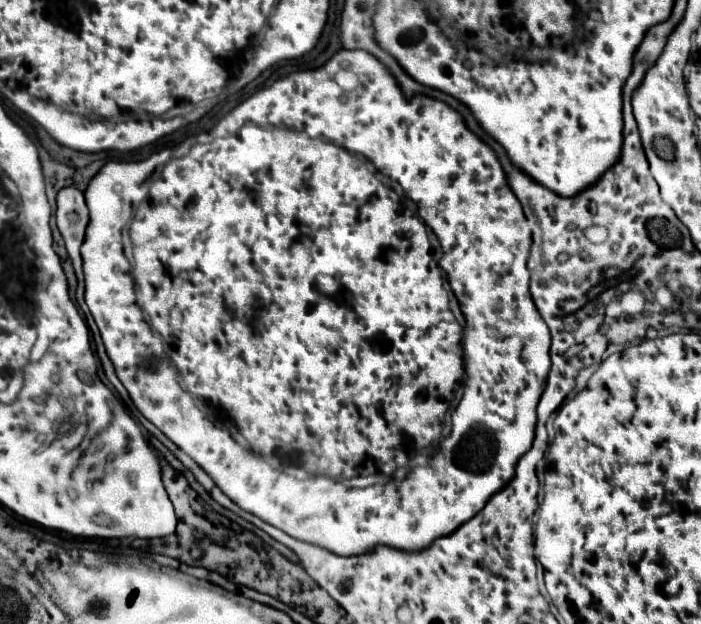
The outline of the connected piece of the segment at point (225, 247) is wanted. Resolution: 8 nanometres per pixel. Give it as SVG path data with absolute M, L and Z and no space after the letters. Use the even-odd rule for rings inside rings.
M338 50L326 64L318 66L318 68L312 68L312 70L298 70L298 72L290 72L286 76L282 76L280 80L276 80L272 86L266 86L258 92L254 92L248 100L244 100L242 104L238 104L234 110L222 117L218 123L207 132L208 138L216 138L216 140L210 142L210 144L198 144L204 140L204 134L200 136L188 136L184 142L180 142L176 146L176 152L180 154L186 154L190 150L190 146L194 146L186 156L182 158L176 158L170 160L164 164L160 163L160 153L169 149L170 147L163 148L163 150L152 154L151 157L141 161L109 161L108 164L104 164L100 168L100 172L88 182L88 188L84 192L86 196L86 204L88 204L88 210L90 210L90 222L86 226L86 238L84 238L84 244L82 244L82 254L84 254L84 276L86 276L86 304L96 320L96 326L100 328L100 336L104 340L104 346L106 346L106 354L108 358L112 360L114 364L114 370L116 370L116 376L120 378L120 382L124 384L124 388L128 390L132 402L136 404L136 408L140 410L140 414L150 420L162 434L166 434L180 450L184 450L188 456L192 456L192 460L196 464L200 464L200 468L204 468L206 474L210 474L210 478L214 480L214 484L234 502L238 504L242 510L262 518L264 522L272 524L274 528L280 528L282 532L290 534L292 538L296 540L302 540L302 542L308 542L308 544L314 544L314 546L320 546L320 548L326 548L338 556L358 556L358 554L368 554L372 552L374 548L378 546L390 546L390 548L400 548L400 550L406 550L406 552L420 552L424 550L428 544L432 544L436 538L440 536L448 536L452 534L460 524L468 522L470 518L474 518L482 506L490 500L490 496L494 496L496 492L500 492L512 478L514 478L514 470L516 470L516 464L518 460L522 458L522 454L526 454L530 448L532 448L532 442L534 442L534 428L536 428L536 406L538 406L538 400L542 396L542 390L546 386L546 378L548 378L548 372L550 372L550 356L548 356L548 348L550 348L550 332L548 332L548 326L546 322L542 320L542 316L538 314L534 302L532 302L532 296L528 292L528 280L530 280L530 274L528 274L528 268L526 268L526 260L528 260L528 254L530 254L530 246L532 246L532 230L530 230L530 224L528 220L524 218L524 212L522 212L522 206L518 202L518 198L512 194L512 190L508 190L508 184L504 182L504 172L502 172L502 166L496 158L496 154L476 136L472 134L464 120L460 118L460 114L456 110L452 110L450 106L446 106L444 102L440 100L434 100L434 98L428 98L428 96L414 96L414 98L404 98L404 94L400 92L394 76L376 60L372 58L372 54L368 52L362 52L362 50ZM368 162L372 162L373 165L386 176L390 178L396 178L400 182L400 186L406 190L408 198L412 198L414 202L410 202L406 196L400 196L394 188L386 186L382 180L376 178L374 172L370 172L368 168ZM132 199L142 199L142 204L132 208ZM422 222L428 222L428 226L436 232L438 240L440 240L440 246L442 246L442 258L440 258L440 268L446 272L448 276L448 282L450 282L450 288L454 292L454 296L458 298L460 302L460 308L462 308L462 314L466 321L466 325L463 329L460 328L460 324L456 322L454 314L450 312L450 306L448 306L448 294L444 290L444 278L442 278L442 272L438 268L438 262L434 260L434 252L432 252L432 244L430 244L430 238L428 238L428 232L426 232L426 224ZM130 225L130 238L132 238L132 246L134 246L134 256L132 256L132 272L128 272L128 260L124 256L124 250L122 250L122 228ZM464 366L466 366L466 378L464 378L464 396L460 400L460 404L456 406L456 410L452 412L452 434L442 440L440 444L435 446L432 455L428 461L428 466L420 466L416 468L414 466L414 454L422 452L424 448L428 448L430 444L438 442L442 438L442 430L444 430L444 418L446 418L446 410L448 410L448 404L454 400L456 396L456 390L460 388L462 384L462 376L464 376ZM196 398L202 398L204 400L204 408L210 412L210 416L206 414L206 410L200 410L200 406L196 404ZM304 430L308 430L308 434L314 434L314 436L320 436L320 440L326 440L326 438L332 438L332 442L304 442Z

